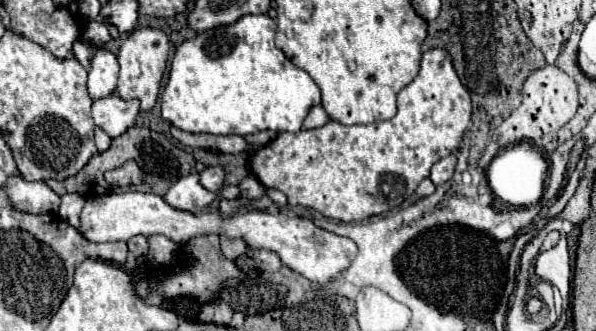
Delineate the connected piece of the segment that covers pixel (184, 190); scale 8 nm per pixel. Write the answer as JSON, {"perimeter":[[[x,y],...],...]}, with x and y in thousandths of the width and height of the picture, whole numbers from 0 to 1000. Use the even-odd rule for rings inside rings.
{"perimeter":[[[329,492],[326,520],[319,520],[315,532],[305,532],[275,592],[275,604],[285,616],[285,622],[302,622],[302,634],[342,634],[359,598],[362,586],[346,574],[339,556],[336,556],[336,520],[339,520],[346,502],[337,492]]]}

